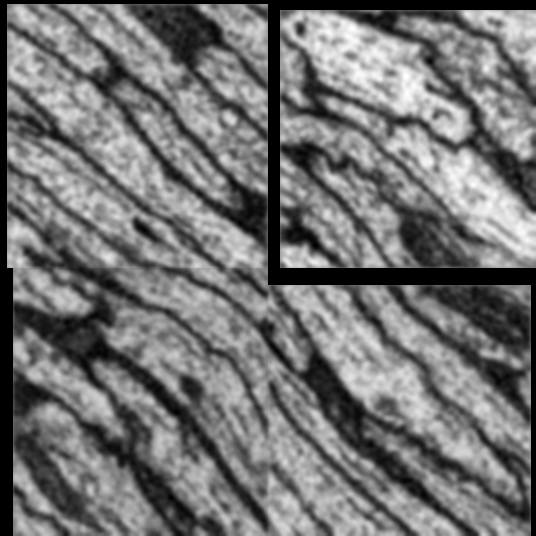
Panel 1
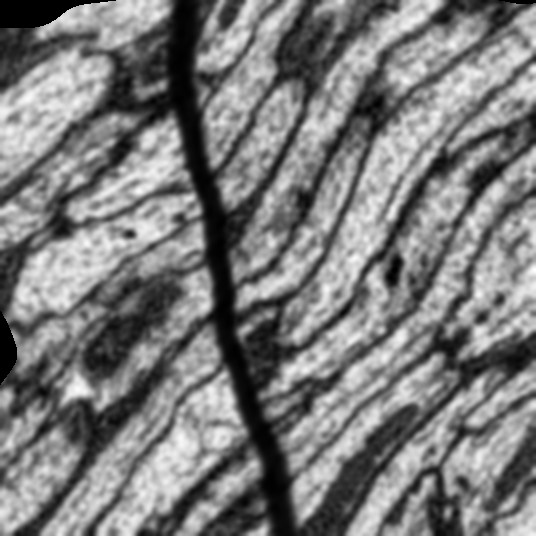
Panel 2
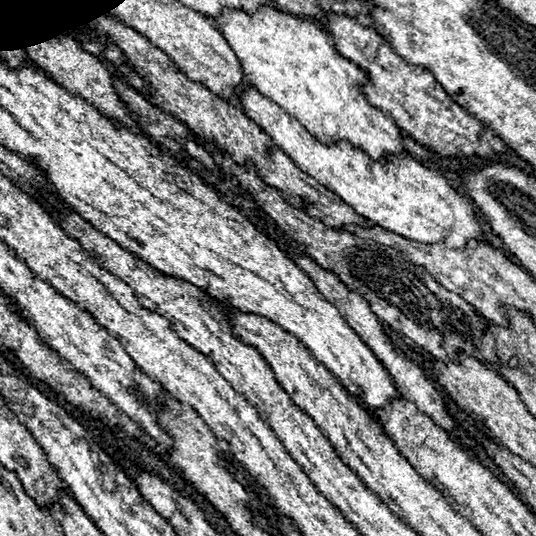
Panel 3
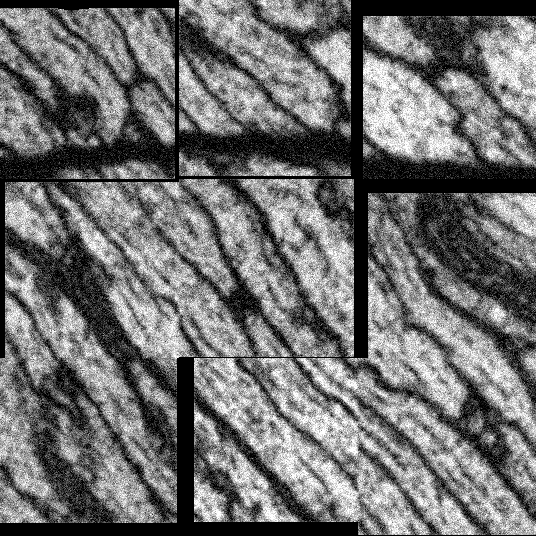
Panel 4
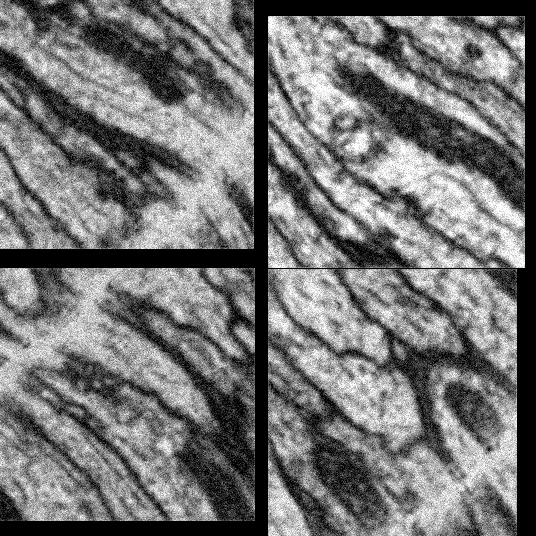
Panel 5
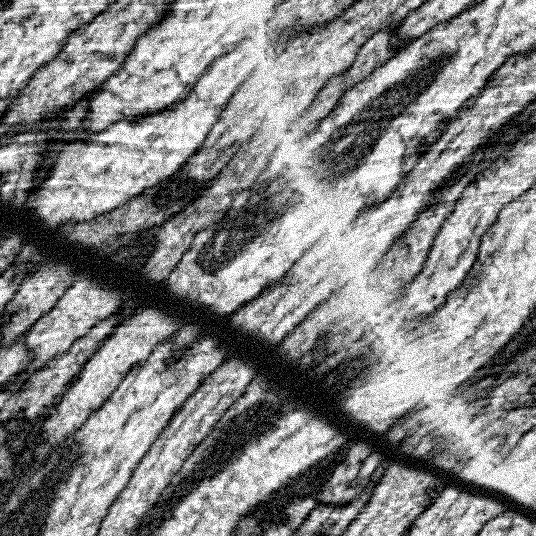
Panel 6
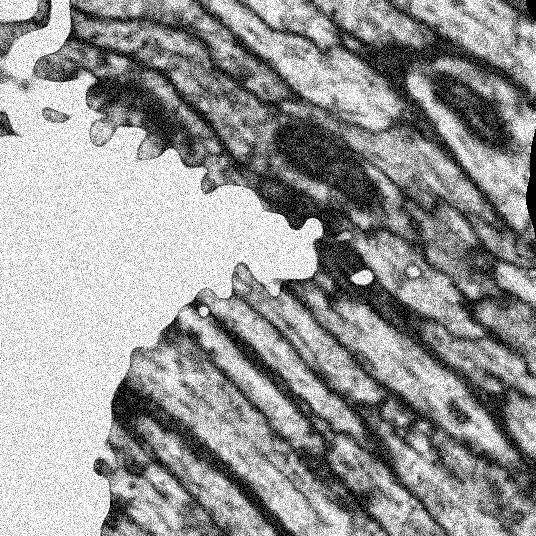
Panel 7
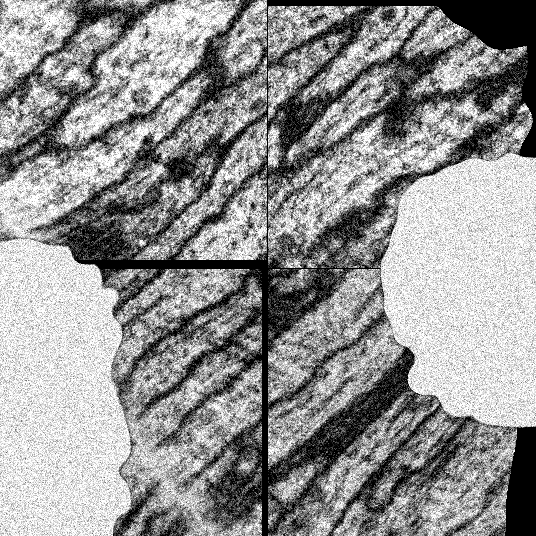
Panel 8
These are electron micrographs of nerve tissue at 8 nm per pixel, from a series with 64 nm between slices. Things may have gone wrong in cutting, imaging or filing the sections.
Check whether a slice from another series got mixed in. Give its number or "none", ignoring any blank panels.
none

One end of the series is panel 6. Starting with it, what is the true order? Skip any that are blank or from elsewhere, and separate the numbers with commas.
6, 5, 7, 3, 8, 4, 1, 2

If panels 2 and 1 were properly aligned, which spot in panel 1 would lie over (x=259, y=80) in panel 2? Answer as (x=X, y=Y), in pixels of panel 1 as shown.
(x=246, y=42)

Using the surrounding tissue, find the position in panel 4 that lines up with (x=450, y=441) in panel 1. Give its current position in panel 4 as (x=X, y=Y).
(x=460, y=416)

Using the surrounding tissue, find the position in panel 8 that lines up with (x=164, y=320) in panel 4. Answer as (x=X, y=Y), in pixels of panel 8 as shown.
(x=340, y=369)

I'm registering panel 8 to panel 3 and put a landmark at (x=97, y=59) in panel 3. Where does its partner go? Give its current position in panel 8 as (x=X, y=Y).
(x=369, y=61)

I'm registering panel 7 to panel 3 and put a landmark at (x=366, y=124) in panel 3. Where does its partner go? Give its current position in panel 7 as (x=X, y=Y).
(x=318, y=28)

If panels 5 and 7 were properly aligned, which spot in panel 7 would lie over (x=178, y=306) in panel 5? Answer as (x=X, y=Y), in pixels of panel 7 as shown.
(x=410, y=294)

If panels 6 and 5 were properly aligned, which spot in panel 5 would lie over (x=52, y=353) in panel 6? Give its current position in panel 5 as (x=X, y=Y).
(x=191, y=317)

